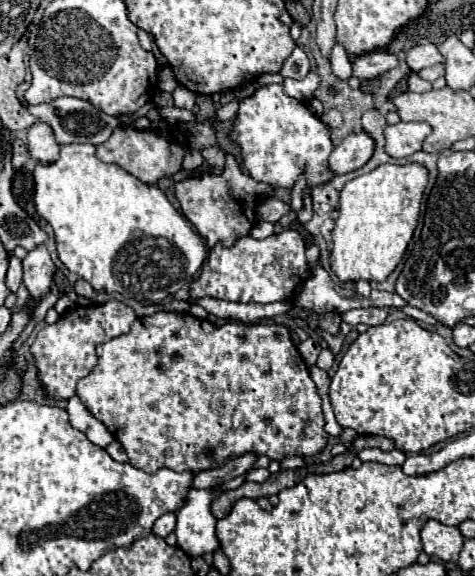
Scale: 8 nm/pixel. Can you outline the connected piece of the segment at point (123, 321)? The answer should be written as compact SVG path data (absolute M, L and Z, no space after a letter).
M110 300L102 306L68 310L56 324L42 328L30 350L38 366L38 378L46 386L46 392L56 400L72 398L76 394L76 382L88 376L96 366L96 344L108 342L120 334L130 332L134 320L136 314L132 306L118 300Z

